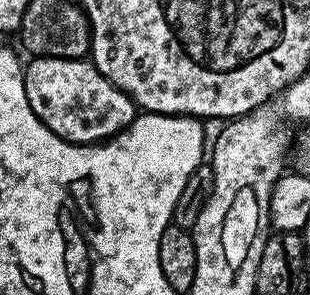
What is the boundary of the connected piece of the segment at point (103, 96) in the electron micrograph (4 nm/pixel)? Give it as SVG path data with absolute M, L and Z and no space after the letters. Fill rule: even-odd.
M33 57L24 67L24 83L26 84L26 100L30 100L30 108L34 108L34 116L50 128L66 142L77 144L100 144L105 140L121 134L136 119L138 107L132 97L122 92L91 61L84 58L42 58Z

